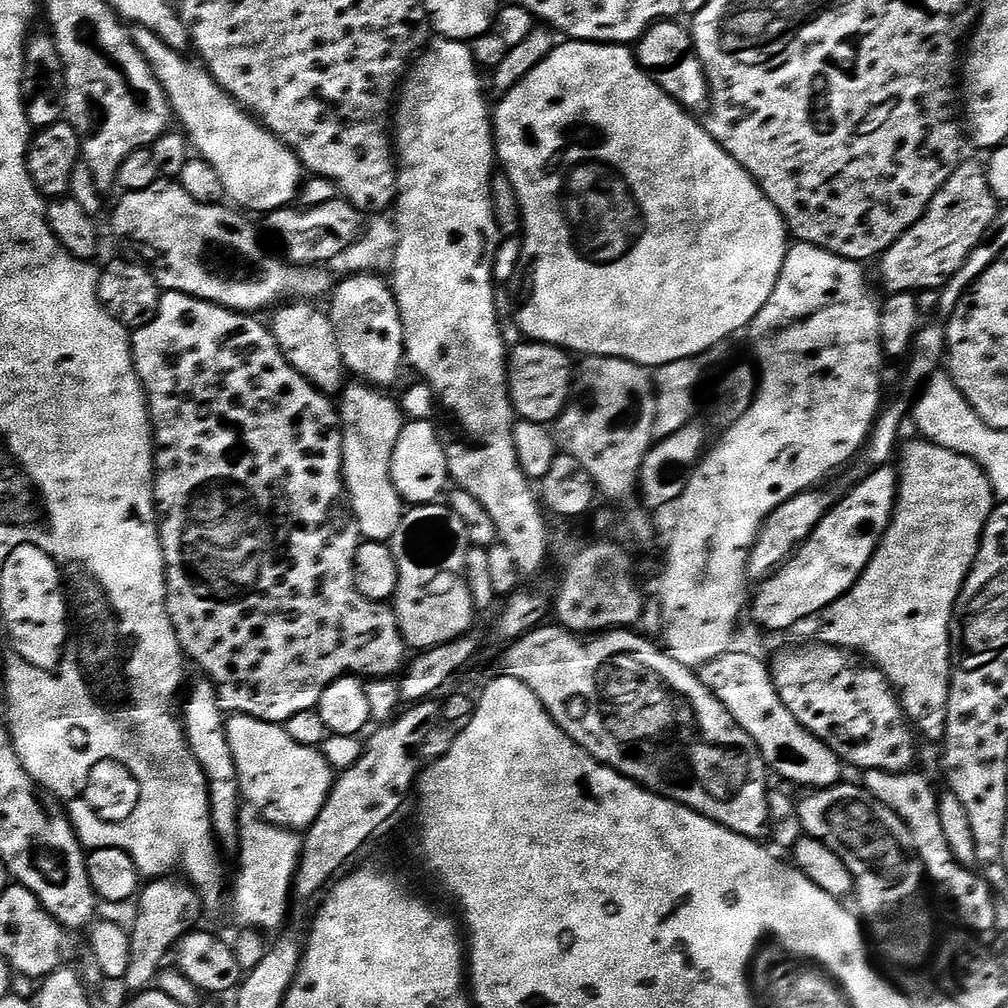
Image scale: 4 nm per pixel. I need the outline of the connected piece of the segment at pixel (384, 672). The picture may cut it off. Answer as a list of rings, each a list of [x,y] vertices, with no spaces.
[[[164,292],[158,314],[146,326],[135,329],[131,337],[132,361],[148,398],[148,414],[152,421],[154,499],[160,545],[164,551],[164,575],[168,581],[168,617],[185,657],[191,663],[193,660],[204,671],[201,673],[216,685],[221,710],[225,714],[253,716],[284,726],[294,714],[313,711],[322,694],[341,676],[395,677],[406,664],[406,645],[395,611],[387,603],[367,600],[354,582],[354,558],[362,537],[359,532],[350,530],[350,512],[344,505],[344,432],[340,429],[337,405],[290,366],[271,327],[246,312],[236,312],[233,308],[224,308],[181,292]]]

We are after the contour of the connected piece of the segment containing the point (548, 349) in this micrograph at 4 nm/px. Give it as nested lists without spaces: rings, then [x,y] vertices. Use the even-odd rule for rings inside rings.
[[[521,342],[511,349],[508,356],[508,394],[512,398],[515,415],[521,420],[538,422],[548,426],[564,413],[568,398],[572,395],[574,383],[574,360],[565,349],[556,348],[552,344]]]

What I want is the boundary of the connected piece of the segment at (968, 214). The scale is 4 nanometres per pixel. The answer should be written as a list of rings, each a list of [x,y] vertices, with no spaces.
[[[965,159],[954,174],[934,194],[924,216],[898,242],[891,244],[879,257],[880,276],[889,293],[919,294],[928,289],[941,289],[970,258],[970,250],[982,242],[982,234],[990,230],[998,211],[998,201],[991,192],[985,165]]]

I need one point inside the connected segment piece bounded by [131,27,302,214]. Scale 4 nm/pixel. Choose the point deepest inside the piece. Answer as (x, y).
(258, 171)

